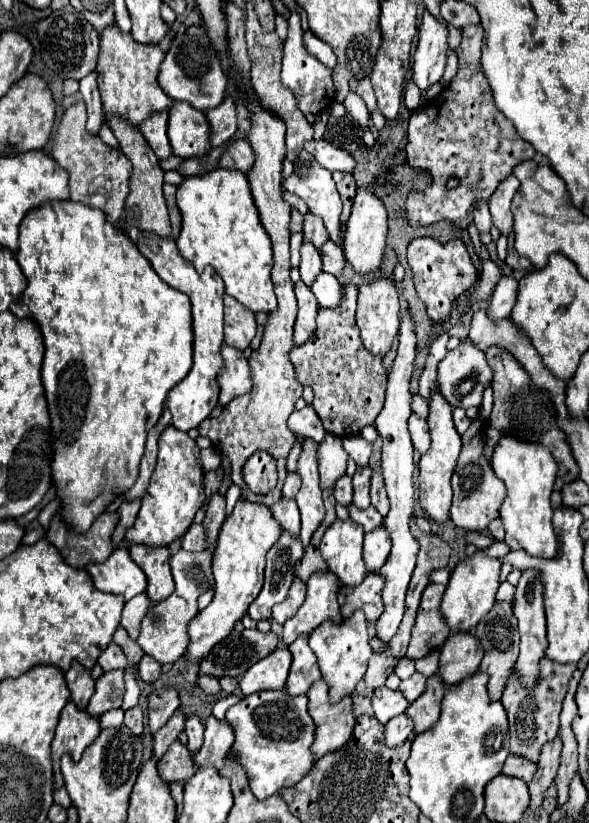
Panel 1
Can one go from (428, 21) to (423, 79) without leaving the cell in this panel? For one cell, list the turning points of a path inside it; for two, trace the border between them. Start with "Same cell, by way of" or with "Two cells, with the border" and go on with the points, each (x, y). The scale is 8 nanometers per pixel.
Same cell, by way of (424, 50)

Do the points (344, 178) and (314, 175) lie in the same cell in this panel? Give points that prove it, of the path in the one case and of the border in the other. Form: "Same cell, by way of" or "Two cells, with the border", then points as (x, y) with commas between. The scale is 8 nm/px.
Two cells, with the border (333, 172), (333, 180), (335, 181), (336, 189), (338, 190), (338, 193), (340, 194), (343, 203), (342, 214), (340, 217), (340, 226), (343, 229)

